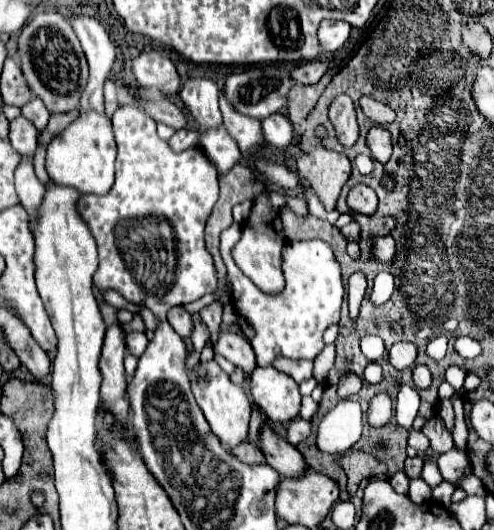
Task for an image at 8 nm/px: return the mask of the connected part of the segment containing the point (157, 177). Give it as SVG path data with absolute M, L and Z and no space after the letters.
M130 104L114 112L112 126L118 144L116 182L104 196L82 194L76 202L78 214L98 244L100 266L94 274L94 286L98 284L96 288L100 292L116 290L128 302L144 304L160 316L172 306L194 302L217 288L213 258L204 246L204 226L218 200L218 172L200 146L172 152L170 146L158 138L154 120Z

